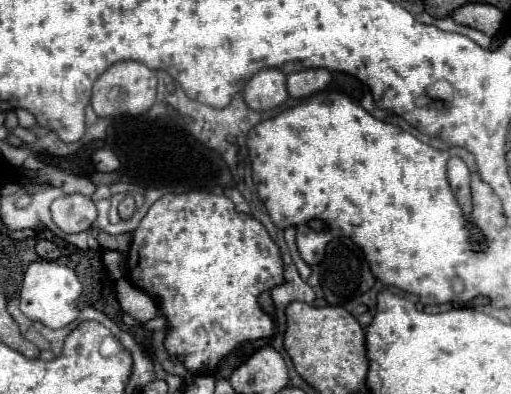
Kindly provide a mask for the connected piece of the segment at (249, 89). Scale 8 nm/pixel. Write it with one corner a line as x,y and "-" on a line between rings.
260,69
244,85
244,101
254,111
268,111
288,99
286,75
280,69

